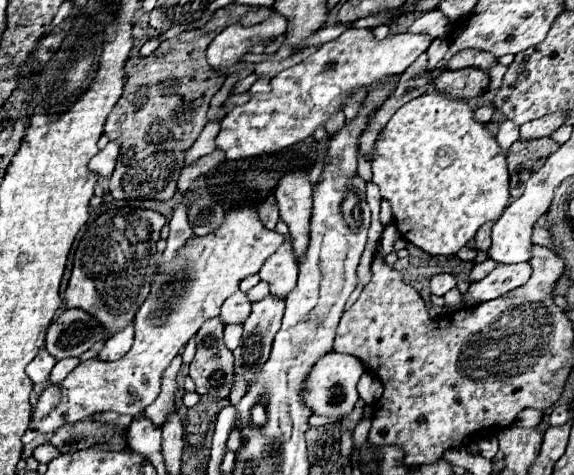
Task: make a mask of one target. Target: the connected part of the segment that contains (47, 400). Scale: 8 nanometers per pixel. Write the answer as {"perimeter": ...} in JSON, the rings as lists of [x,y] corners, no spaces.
{"perimeter":[[[241,206],[235,212],[229,212],[221,224],[221,228],[217,228],[215,232],[211,232],[209,236],[203,238],[193,238],[185,244],[185,248],[181,248],[181,254],[171,260],[165,268],[161,268],[151,284],[151,292],[149,298],[145,300],[145,304],[139,308],[139,312],[135,314],[135,344],[133,348],[115,362],[103,362],[103,360],[87,360],[81,362],[65,380],[61,386],[47,386],[45,392],[39,398],[39,404],[33,412],[31,418],[31,428],[47,434],[47,432],[55,432],[57,428],[61,428],[63,424],[69,422],[79,422],[95,412],[105,412],[105,410],[113,410],[119,414],[129,414],[129,416],[139,416],[145,412],[145,408],[157,398],[159,394],[159,380],[163,370],[167,368],[167,364],[177,356],[177,352],[181,350],[181,346],[185,346],[189,342],[189,338],[201,328],[201,324],[213,316],[219,314],[221,304],[239,290],[239,282],[245,276],[257,274],[259,268],[263,266],[263,262],[277,252],[277,248],[285,242],[285,236],[281,236],[279,232],[271,232],[267,228],[261,226],[259,222],[256,207]]]}

